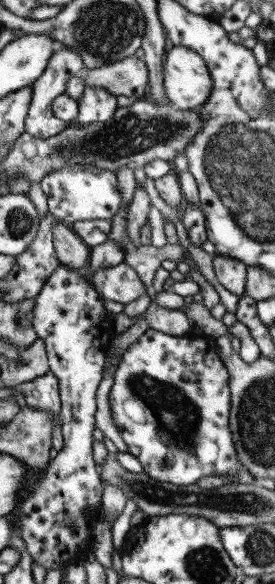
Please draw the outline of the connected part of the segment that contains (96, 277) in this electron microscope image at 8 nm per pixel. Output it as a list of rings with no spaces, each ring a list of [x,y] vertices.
[[[123,261],[110,267],[98,268],[91,275],[89,283],[90,288],[95,289],[103,300],[122,305],[146,295],[134,269]]]

